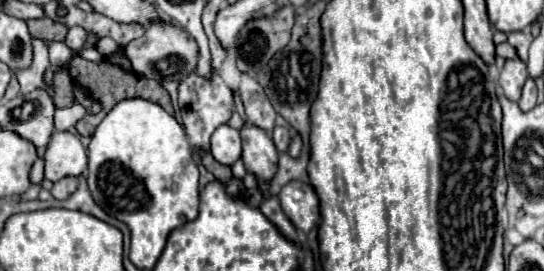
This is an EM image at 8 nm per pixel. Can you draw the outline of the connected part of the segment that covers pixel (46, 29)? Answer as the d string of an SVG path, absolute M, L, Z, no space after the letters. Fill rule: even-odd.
M48 17L38 19L38 21L28 21L28 29L32 37L40 37L46 41L64 41L66 37L66 27Z

